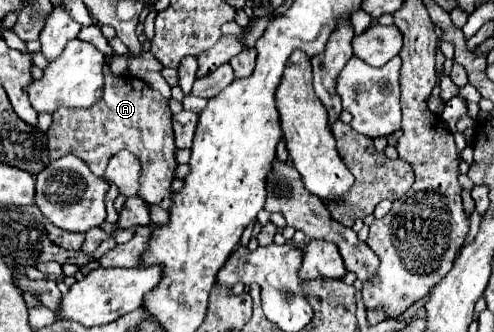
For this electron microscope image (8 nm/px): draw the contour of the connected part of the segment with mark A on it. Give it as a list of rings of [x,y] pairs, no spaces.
[[[109,64],[103,66],[105,94],[91,108],[59,108],[47,130],[47,152],[51,160],[65,154],[81,158],[95,176],[104,174],[108,162],[119,150],[129,150],[141,162],[137,196],[149,204],[171,206],[171,182],[175,162],[175,142],[171,130],[171,110],[167,100],[133,76],[115,76]]]

